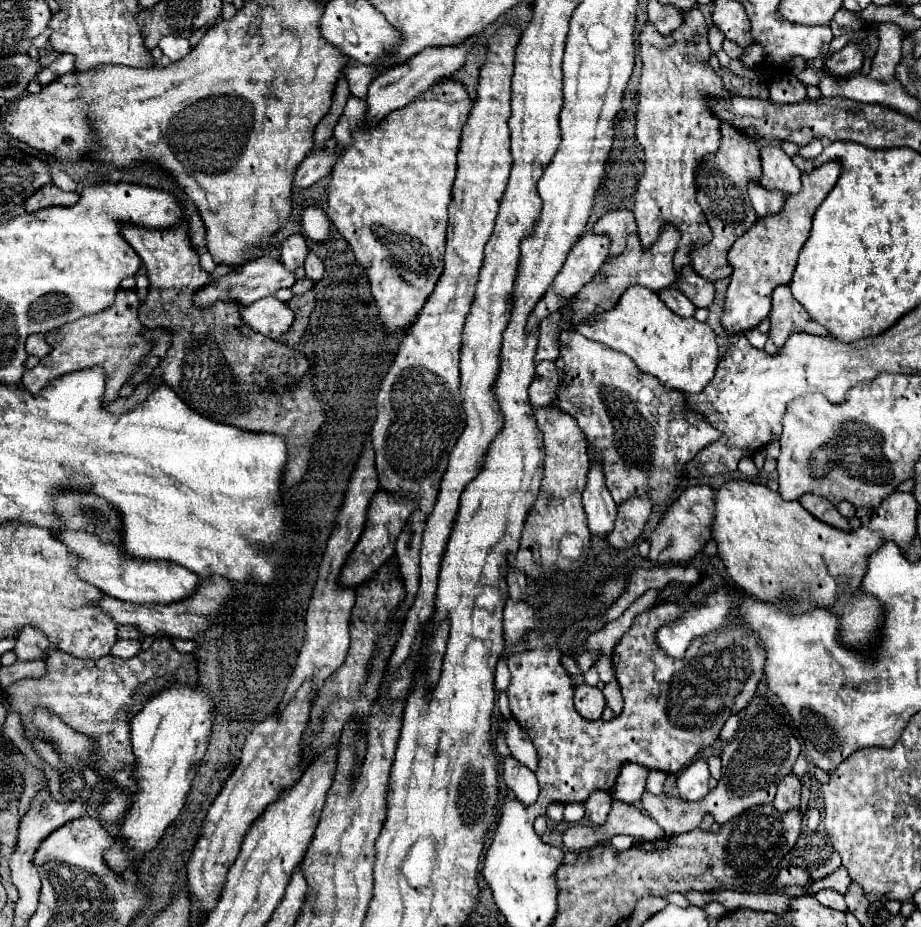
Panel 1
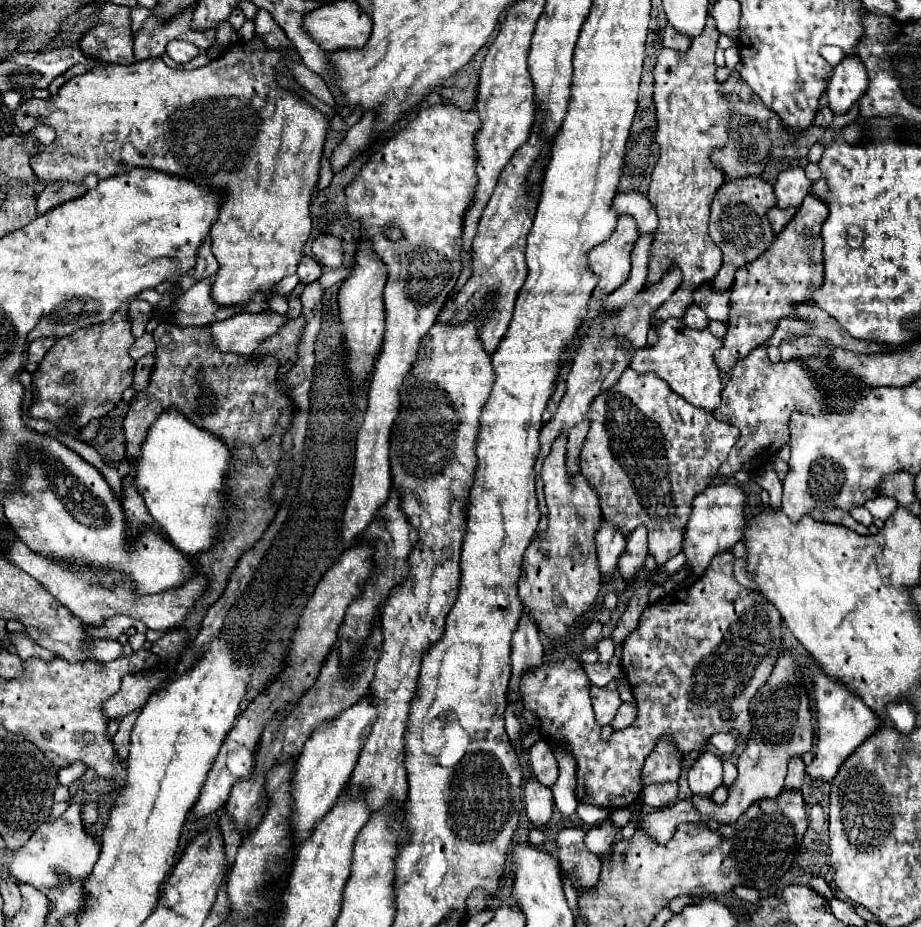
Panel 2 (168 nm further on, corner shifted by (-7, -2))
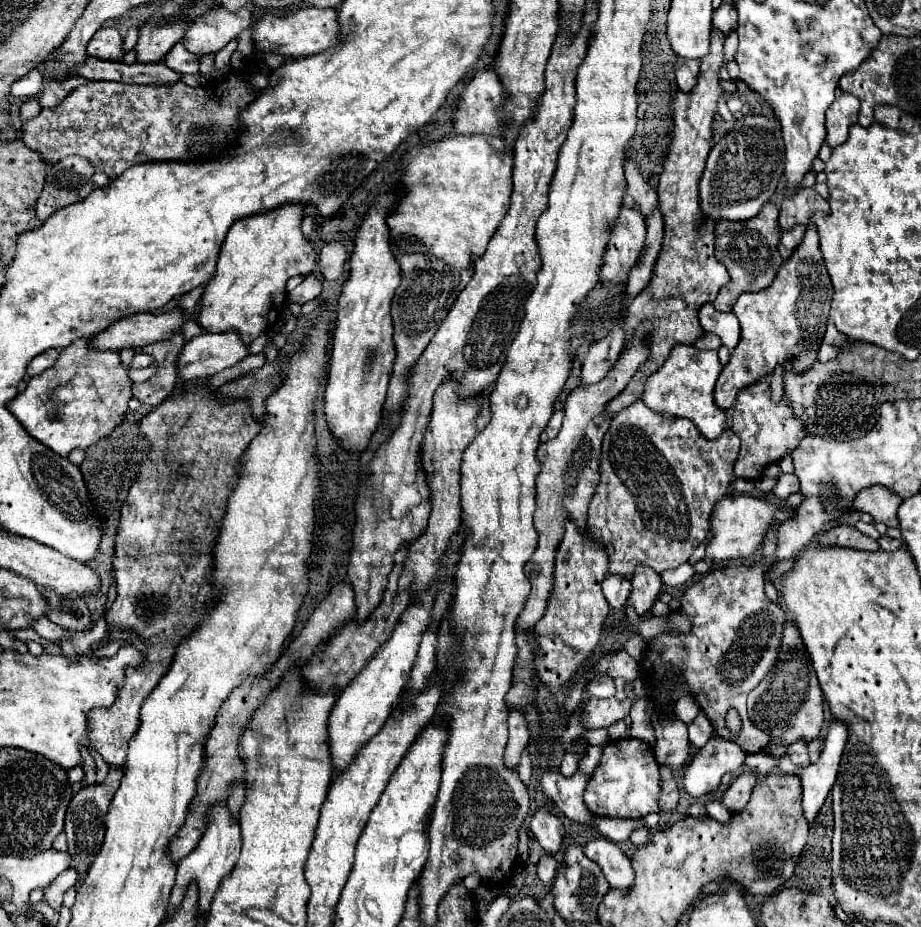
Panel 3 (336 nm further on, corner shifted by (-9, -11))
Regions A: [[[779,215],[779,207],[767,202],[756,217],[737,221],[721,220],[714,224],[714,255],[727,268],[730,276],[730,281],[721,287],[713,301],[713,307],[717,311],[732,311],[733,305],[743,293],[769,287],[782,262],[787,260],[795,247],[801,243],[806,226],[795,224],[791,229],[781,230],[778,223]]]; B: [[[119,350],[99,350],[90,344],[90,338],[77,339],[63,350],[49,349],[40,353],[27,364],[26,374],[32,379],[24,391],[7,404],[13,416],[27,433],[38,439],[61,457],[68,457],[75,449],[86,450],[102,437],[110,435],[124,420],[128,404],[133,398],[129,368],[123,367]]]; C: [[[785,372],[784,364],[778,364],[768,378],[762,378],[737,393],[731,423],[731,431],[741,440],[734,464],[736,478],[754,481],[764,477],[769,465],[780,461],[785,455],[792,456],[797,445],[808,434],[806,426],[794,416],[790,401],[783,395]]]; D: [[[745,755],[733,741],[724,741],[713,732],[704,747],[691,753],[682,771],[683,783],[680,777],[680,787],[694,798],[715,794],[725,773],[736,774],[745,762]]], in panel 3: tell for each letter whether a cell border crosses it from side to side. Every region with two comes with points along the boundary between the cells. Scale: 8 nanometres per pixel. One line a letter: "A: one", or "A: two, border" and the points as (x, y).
A: two, border (781, 230), (777, 249), (784, 259)
B: two, border (60, 350), (54, 362), (32, 378)
C: two, border (768, 378), (771, 396), (776, 401), (782, 394)
D: one

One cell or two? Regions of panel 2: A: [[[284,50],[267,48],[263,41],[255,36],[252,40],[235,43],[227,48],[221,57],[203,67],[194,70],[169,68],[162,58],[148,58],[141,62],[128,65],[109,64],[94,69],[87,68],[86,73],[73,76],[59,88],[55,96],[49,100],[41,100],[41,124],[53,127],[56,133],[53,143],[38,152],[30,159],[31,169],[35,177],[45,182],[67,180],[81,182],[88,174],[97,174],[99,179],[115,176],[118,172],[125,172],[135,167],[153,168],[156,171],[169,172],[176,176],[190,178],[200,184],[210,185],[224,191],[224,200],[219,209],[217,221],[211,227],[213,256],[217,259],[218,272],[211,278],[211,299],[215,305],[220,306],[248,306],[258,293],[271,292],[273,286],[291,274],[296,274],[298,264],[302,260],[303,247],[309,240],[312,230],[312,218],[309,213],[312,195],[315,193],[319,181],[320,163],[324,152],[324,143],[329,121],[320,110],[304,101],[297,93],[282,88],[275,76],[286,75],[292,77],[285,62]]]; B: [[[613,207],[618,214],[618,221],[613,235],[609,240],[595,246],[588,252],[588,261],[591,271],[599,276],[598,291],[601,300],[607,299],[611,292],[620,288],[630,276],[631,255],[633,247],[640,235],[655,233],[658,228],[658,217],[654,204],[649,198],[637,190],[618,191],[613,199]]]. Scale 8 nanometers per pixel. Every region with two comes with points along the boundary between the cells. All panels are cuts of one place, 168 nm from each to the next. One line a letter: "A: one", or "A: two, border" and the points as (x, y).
A: one
B: two, border (618, 216), (622, 214), (630, 215), (635, 220), (637, 231), (640, 234)

